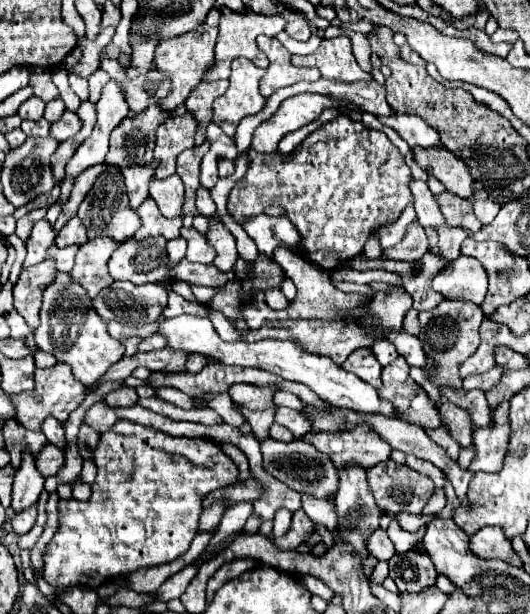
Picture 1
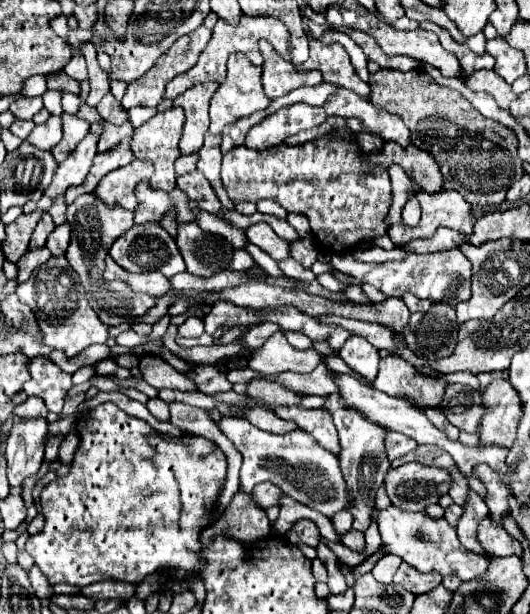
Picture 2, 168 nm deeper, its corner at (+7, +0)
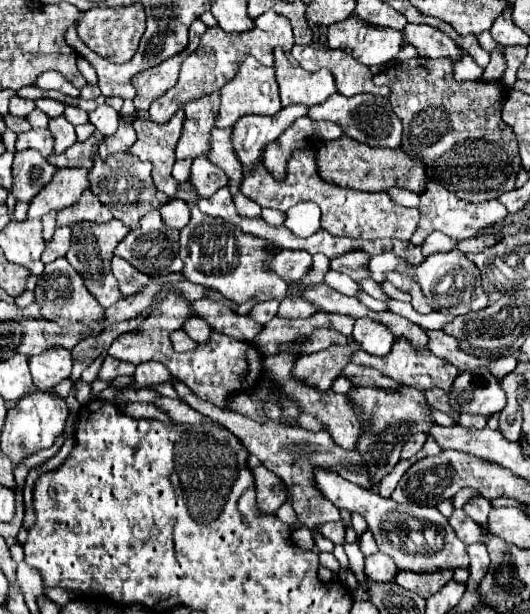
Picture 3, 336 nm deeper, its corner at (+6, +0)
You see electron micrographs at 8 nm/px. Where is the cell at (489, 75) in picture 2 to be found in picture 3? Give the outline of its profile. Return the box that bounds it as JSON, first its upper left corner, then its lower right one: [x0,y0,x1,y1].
[328,26,406,66]

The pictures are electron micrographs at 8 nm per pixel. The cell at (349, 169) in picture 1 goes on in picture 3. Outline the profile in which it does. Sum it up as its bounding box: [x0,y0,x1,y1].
[240,148,420,240]

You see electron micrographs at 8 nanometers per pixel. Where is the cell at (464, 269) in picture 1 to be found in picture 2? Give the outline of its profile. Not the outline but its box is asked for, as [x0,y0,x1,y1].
[331,248,471,306]

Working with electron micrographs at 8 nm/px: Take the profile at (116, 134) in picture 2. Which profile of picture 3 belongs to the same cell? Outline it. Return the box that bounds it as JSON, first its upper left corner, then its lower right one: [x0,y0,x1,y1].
[50,130,106,170]

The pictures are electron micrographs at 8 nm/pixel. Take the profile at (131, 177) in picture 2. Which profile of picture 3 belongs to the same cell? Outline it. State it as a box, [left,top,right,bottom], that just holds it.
[58,190,112,226]

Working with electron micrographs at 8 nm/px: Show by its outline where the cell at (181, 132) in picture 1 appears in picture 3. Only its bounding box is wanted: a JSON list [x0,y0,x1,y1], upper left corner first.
[130,110,184,198]

